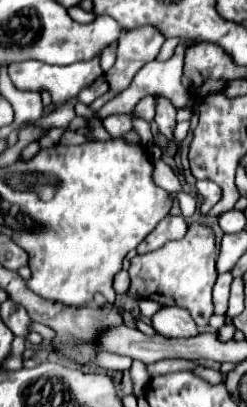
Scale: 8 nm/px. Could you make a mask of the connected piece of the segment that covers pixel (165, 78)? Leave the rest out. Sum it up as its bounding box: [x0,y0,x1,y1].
[95,43,189,118]

